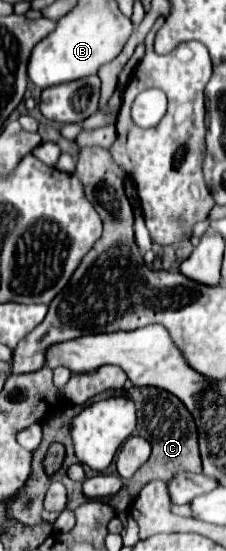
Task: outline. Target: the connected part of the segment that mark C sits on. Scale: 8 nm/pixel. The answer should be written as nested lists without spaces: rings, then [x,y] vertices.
[[[132,387],[126,391],[136,403],[138,409],[138,425],[134,435],[144,437],[152,445],[152,459],[148,465],[152,465],[152,477],[168,481],[178,471],[192,471],[200,473],[200,453],[198,453],[198,433],[194,419],[190,417],[188,409],[174,397],[172,393],[166,393],[164,389],[154,387]]]

